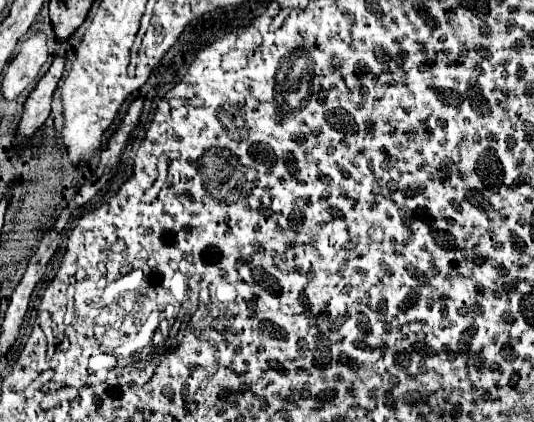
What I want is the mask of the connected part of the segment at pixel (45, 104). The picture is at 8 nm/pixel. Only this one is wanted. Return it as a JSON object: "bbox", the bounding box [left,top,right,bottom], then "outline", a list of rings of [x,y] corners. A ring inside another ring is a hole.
{"bbox":[18,57,66,143],"outline":[[[56,57],[48,69],[48,73],[38,81],[36,89],[28,95],[24,103],[24,115],[18,125],[18,139],[24,143],[24,139],[30,139],[34,131],[48,119],[50,115],[50,103],[52,103],[52,93],[62,77],[66,57]]]}

